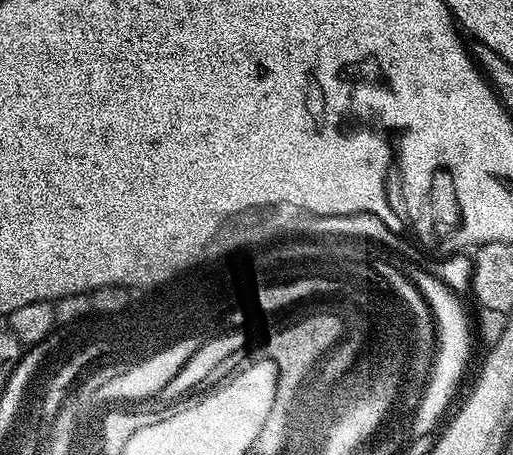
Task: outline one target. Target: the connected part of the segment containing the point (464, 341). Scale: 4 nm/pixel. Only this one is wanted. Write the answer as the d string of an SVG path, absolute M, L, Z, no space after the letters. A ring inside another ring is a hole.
M424 268L424 270L407 271L410 282L417 288L424 290L424 294L430 298L436 316L438 316L438 324L440 324L440 354L438 354L438 366L432 378L432 384L428 388L428 394L424 398L422 410L418 414L418 422L416 422L416 430L422 433L423 437L427 437L433 433L433 429L428 427L428 420L439 423L445 417L445 410L454 396L454 392L464 374L464 370L470 358L470 324L468 316L464 310L463 304L460 302L461 297L451 291L432 271Z

